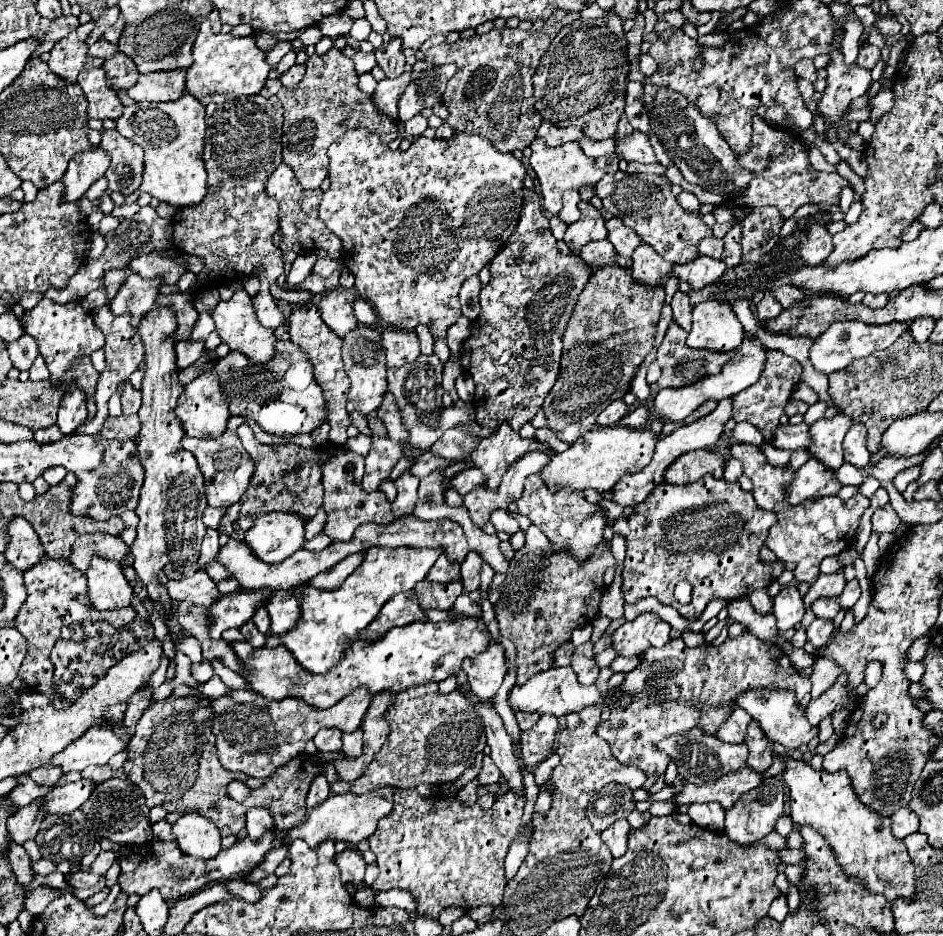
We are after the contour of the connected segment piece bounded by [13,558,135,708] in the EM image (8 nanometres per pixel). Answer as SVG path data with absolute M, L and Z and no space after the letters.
M45 558L41 564L37 564L37 568L31 568L29 572L25 572L25 586L27 586L29 596L27 596L25 604L21 606L17 620L13 622L13 626L29 642L29 652L23 660L19 678L25 680L31 686L31 690L47 696L55 708L65 708L69 704L63 700L57 700L53 694L53 686L51 686L53 664L49 660L49 652L51 652L61 628L69 626L73 622L81 622L81 620L105 620L105 622L113 624L115 628L123 628L125 624L129 624L129 620L133 620L135 610L133 608L121 608L121 610L109 610L109 612L93 610L89 604L89 596L87 596L85 574L77 572L77 568L73 568L65 560Z

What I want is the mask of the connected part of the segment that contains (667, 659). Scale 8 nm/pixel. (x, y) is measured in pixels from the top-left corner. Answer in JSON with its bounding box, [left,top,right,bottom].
[597,632,811,776]

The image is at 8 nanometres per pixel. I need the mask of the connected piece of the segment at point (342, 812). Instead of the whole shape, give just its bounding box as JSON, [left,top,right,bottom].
[283,788,395,848]

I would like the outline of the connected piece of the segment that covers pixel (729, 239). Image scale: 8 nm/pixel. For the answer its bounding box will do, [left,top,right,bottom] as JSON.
[723,224,743,268]

